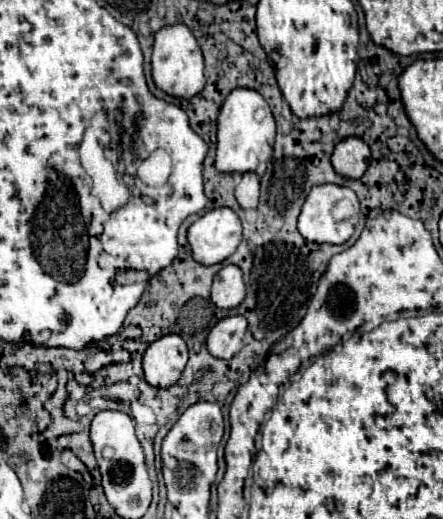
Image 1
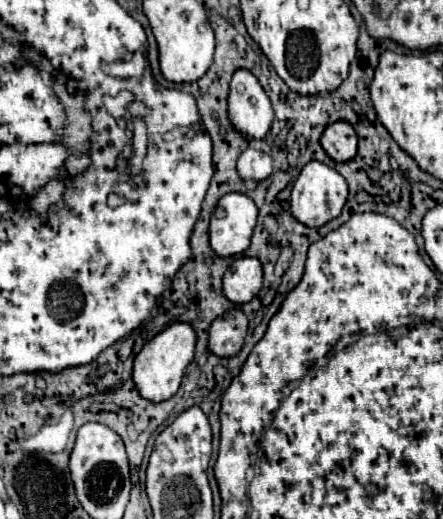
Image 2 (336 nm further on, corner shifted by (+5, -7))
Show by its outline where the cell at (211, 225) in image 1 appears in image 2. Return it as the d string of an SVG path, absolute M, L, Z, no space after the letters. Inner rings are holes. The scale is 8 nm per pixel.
M241 192L225 194L217 202L209 226L209 242L215 254L233 256L245 252L251 242L257 214L259 210L249 196Z

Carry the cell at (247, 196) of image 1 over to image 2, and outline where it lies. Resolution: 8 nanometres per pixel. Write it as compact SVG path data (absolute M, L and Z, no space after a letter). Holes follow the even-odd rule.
M249 146L237 160L237 170L243 176L243 180L265 180L273 172L273 160L267 154L267 150L261 150L259 146Z

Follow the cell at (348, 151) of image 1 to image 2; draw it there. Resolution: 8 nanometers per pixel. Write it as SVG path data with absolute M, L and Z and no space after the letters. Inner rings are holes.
M337 120L325 128L321 146L335 162L349 162L357 154L357 134L349 122Z

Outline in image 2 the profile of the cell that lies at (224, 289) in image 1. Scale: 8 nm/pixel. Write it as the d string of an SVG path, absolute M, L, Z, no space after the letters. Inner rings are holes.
M237 258L231 262L223 276L223 294L235 304L249 302L263 282L263 268L257 258Z

